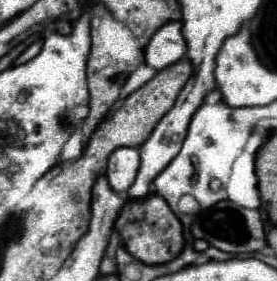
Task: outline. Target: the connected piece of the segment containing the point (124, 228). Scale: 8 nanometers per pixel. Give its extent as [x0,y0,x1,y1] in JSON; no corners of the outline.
[114,193,184,265]

